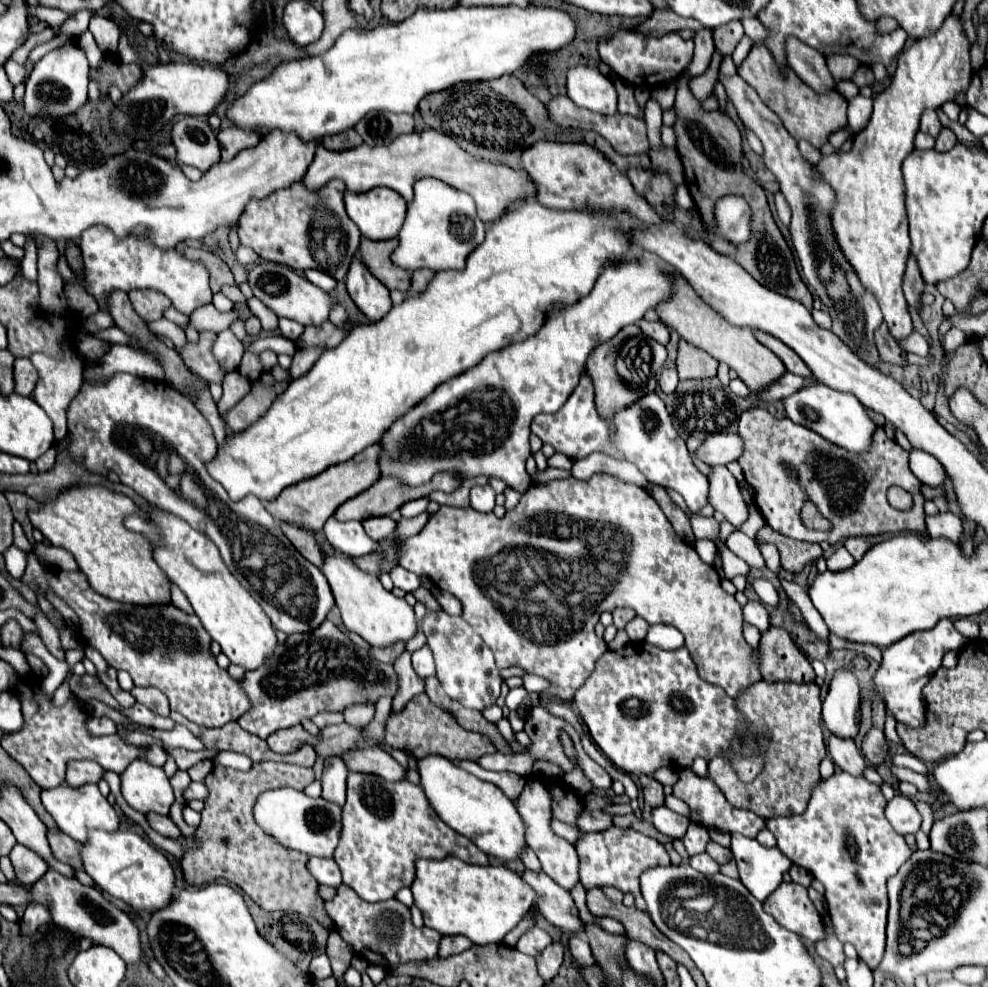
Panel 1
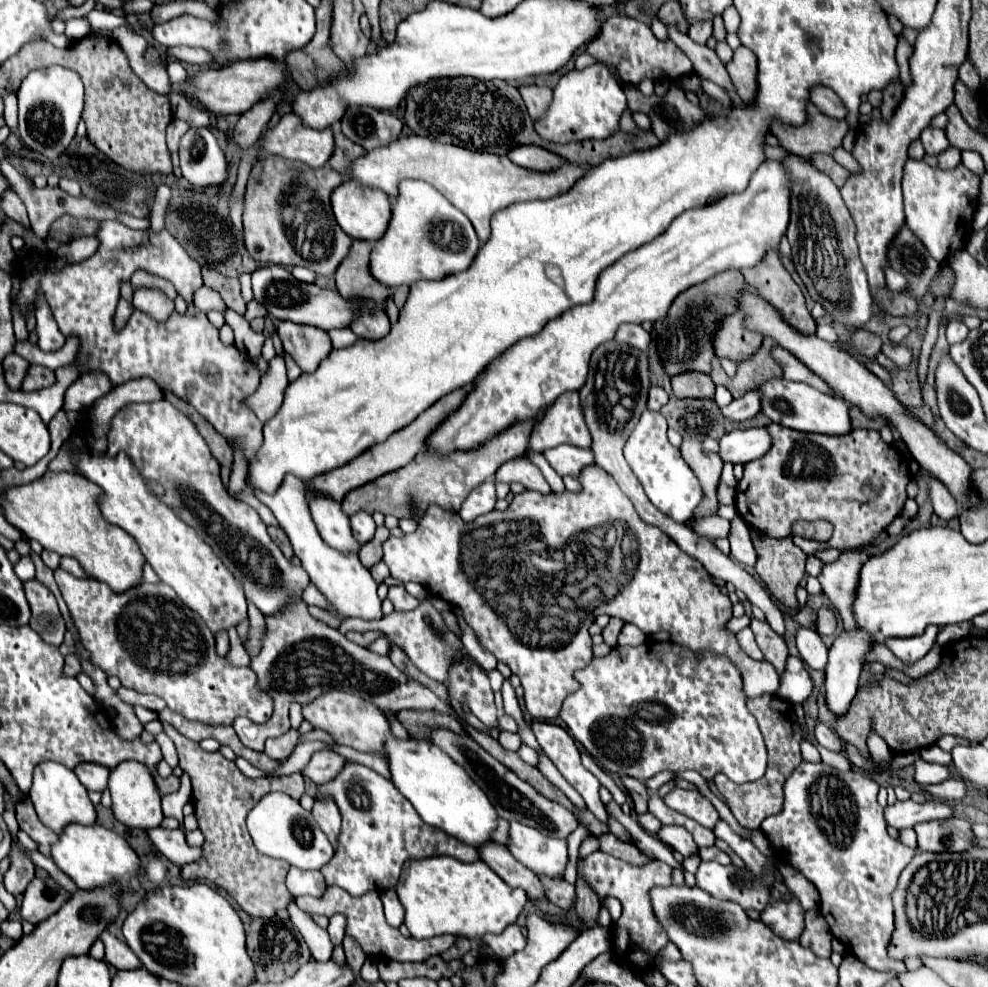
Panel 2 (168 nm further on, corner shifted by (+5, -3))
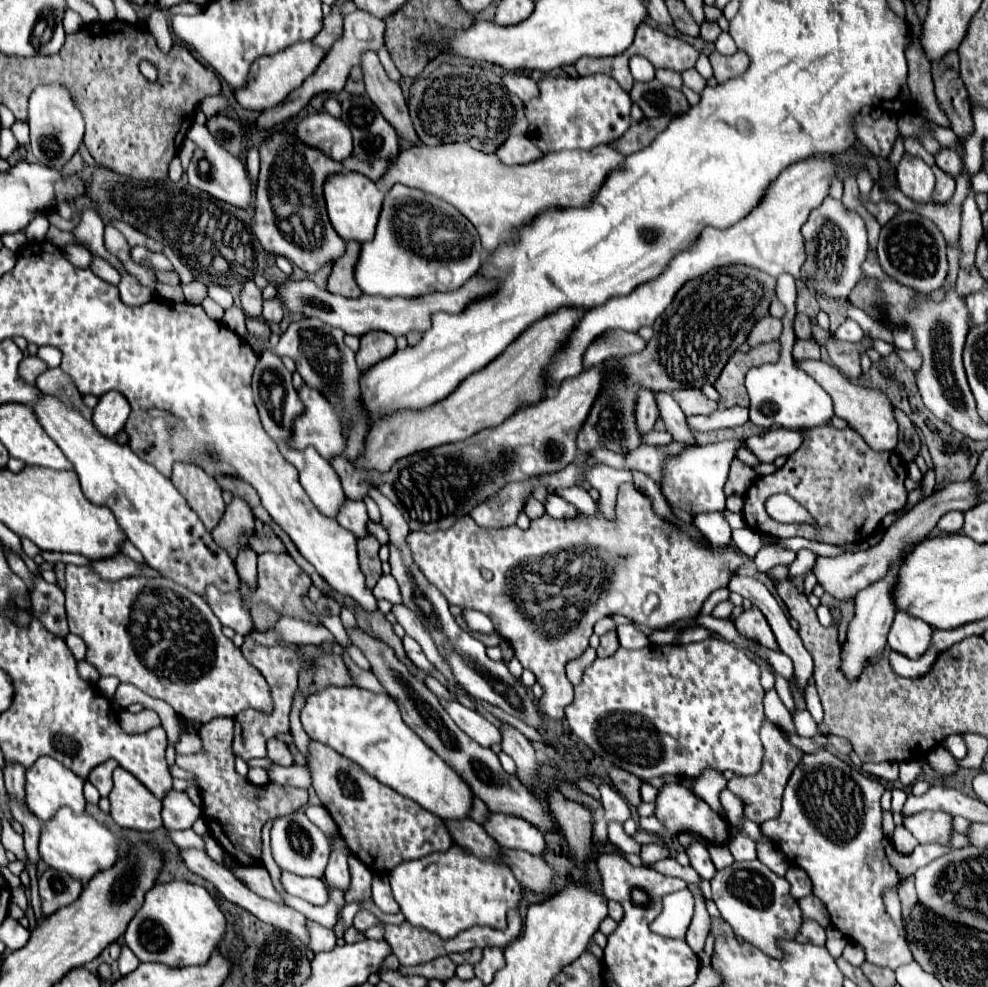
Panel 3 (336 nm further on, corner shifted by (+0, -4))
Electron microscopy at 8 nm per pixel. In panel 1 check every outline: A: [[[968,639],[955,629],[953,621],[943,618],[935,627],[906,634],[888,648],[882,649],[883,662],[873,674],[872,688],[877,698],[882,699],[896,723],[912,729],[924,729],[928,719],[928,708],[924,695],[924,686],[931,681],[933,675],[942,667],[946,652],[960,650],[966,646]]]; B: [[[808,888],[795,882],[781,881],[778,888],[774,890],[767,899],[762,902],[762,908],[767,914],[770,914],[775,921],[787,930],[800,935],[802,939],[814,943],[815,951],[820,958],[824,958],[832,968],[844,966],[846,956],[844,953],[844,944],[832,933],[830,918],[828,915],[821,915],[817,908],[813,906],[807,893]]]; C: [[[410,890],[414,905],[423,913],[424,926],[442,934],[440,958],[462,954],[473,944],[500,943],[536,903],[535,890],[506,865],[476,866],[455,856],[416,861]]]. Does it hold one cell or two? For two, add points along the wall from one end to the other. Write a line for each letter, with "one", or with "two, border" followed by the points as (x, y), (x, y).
A: one
B: two, border (822, 916), (826, 937), (814, 943)
C: two, border (442, 935), (459, 934), (465, 936), (473, 943)

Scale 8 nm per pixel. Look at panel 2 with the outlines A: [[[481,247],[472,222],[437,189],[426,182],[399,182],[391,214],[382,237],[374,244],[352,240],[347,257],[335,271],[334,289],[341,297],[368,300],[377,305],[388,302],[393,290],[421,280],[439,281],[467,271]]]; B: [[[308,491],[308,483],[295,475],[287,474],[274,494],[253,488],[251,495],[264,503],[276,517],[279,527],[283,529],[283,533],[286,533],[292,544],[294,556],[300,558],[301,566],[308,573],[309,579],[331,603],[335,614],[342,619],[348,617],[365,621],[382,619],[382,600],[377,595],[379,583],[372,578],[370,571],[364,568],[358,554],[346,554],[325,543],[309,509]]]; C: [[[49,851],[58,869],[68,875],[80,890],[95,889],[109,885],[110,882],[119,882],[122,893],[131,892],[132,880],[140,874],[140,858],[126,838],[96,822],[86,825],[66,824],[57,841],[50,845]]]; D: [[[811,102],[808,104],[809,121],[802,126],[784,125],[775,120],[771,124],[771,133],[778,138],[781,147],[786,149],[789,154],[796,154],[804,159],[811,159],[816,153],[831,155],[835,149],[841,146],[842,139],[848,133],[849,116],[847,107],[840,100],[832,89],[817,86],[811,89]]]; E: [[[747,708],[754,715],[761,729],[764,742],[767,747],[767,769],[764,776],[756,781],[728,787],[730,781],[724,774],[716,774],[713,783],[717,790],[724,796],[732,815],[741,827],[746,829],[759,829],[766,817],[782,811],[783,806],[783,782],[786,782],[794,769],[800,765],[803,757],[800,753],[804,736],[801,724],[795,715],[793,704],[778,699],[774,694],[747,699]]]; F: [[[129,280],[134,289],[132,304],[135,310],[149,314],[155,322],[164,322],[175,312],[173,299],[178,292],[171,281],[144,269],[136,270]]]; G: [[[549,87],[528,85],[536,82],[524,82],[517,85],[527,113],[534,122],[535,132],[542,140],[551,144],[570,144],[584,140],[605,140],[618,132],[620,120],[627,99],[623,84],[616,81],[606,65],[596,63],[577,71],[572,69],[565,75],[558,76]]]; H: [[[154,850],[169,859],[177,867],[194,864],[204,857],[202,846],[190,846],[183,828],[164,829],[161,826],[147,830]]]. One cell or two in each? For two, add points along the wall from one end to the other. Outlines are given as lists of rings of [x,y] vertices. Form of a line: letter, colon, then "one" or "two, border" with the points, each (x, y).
A: two, border (373, 244), (369, 253), (368, 272), (379, 283), (392, 290)
B: one
C: one
D: two, border (810, 102), (827, 116), (846, 120)
E: one
F: two, border (134, 290), (137, 287), (158, 288), (172, 300)
G: two, border (552, 85), (552, 96), (549, 104), (542, 115), (533, 121)
H: one

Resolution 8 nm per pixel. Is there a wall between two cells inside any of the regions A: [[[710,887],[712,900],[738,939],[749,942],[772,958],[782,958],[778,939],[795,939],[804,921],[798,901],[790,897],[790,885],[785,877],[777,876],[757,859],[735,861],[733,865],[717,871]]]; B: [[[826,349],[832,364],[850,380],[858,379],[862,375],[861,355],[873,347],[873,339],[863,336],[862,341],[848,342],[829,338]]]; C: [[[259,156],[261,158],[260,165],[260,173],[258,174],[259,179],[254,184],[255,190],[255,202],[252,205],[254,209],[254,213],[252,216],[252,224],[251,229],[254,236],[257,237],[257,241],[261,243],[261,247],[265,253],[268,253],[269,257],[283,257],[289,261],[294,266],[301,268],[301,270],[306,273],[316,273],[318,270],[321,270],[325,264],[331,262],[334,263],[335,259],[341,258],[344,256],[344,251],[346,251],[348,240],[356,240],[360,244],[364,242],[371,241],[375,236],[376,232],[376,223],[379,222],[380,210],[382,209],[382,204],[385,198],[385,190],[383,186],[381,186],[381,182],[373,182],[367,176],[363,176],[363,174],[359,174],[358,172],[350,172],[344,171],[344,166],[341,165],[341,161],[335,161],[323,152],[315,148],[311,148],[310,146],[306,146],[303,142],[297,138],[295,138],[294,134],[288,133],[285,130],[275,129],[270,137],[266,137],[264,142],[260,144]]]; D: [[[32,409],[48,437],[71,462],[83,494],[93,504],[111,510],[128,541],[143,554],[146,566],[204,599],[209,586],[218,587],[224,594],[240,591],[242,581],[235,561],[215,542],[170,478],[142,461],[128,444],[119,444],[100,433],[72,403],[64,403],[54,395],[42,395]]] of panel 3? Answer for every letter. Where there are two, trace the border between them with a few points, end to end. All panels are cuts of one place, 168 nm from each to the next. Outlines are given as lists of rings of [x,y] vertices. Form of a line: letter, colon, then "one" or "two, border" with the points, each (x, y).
A: one
B: one
C: two, border (343, 171), (333, 173), (324, 182), (323, 196), (327, 216), (334, 231), (346, 240)
D: one

